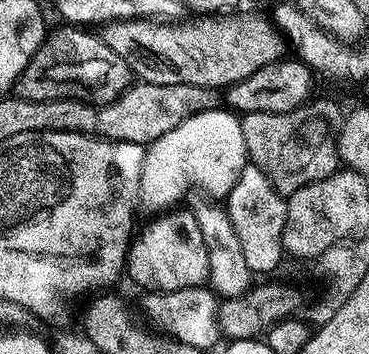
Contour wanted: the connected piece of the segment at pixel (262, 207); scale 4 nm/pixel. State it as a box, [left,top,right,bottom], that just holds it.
[227,163,286,275]

